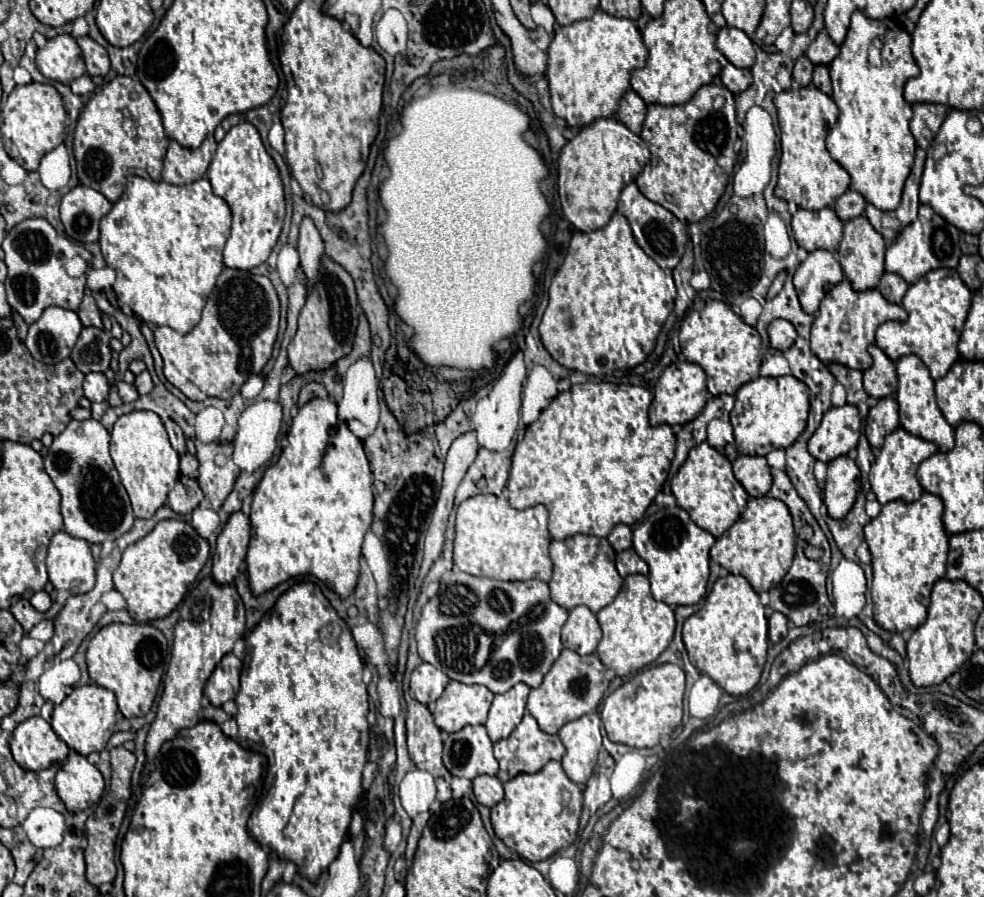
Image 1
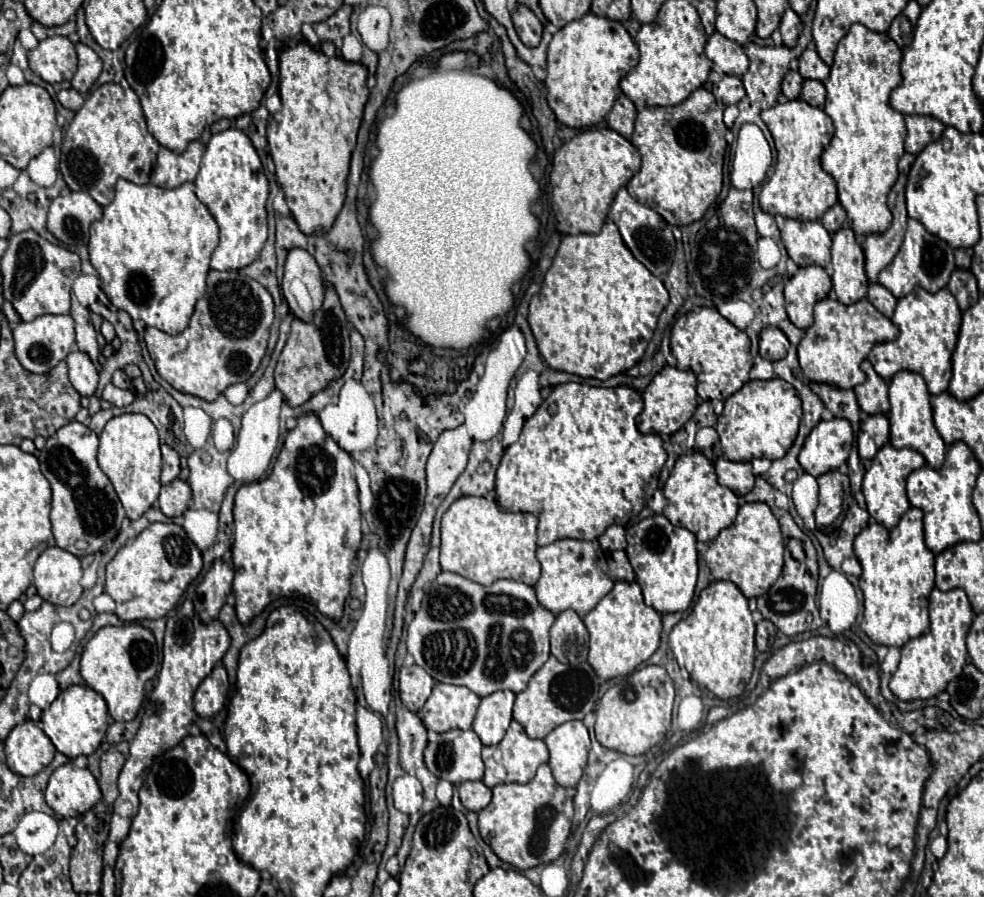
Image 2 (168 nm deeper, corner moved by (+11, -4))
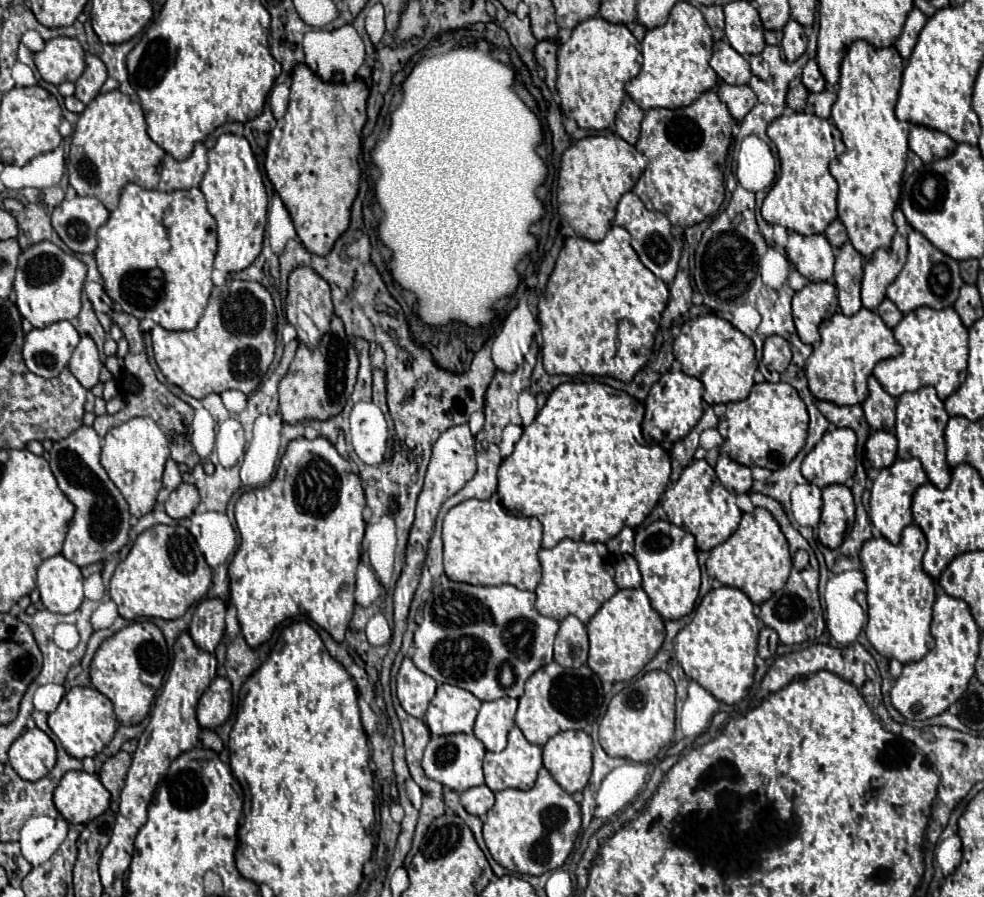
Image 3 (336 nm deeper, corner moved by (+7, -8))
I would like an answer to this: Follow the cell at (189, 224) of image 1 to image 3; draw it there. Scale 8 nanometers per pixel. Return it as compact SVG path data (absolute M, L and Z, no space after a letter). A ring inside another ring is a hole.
M126 184L120 196L120 204L114 212L110 212L110 218L104 226L98 228L98 248L94 252L96 262L98 262L98 270L104 278L104 290L106 294L126 312L136 316L138 320L142 318L150 318L156 324L160 324L164 330L194 330L198 324L200 314L206 308L208 296L212 292L212 264L214 264L214 256L216 256L216 220L210 216L208 208L206 208L206 200L204 194L200 192L200 188L188 188L188 190L176 190L176 192L160 192L160 190L146 190L138 184Z

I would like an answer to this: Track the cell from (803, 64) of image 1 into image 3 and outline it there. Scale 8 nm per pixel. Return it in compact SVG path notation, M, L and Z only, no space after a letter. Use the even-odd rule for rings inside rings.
M796 84L796 86L792 86L792 88L788 90L786 102L788 102L788 106L790 106L792 110L800 112L800 110L804 110L804 106L806 106L806 96L808 96L806 86L804 86L804 84Z

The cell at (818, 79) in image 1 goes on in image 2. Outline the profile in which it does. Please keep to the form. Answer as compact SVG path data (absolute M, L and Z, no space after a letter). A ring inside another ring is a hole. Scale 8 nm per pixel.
M804 80L804 86L802 86L802 96L800 96L804 102L808 102L810 106L818 106L822 108L824 106L824 100L826 100L826 88L822 82L816 82L816 80Z

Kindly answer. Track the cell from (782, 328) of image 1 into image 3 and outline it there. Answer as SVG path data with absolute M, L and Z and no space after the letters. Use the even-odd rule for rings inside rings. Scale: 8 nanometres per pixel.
M768 336L764 340L764 360L762 362L768 366L768 370L784 372L790 360L792 360L792 350L790 350L788 340L784 340L782 336Z

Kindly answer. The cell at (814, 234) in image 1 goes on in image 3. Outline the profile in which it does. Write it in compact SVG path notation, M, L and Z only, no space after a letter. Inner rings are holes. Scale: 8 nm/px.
M790 232L786 254L794 268L810 282L832 280L834 250L824 234L802 236L798 232Z

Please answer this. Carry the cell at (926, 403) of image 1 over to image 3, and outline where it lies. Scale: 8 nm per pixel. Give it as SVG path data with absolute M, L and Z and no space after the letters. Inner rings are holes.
M922 386L916 392L904 392L896 398L896 426L894 434L898 438L898 458L918 458L924 466L928 480L944 490L950 482L950 466L946 462L946 446L944 446L944 428L948 422L948 412L944 402L938 398L932 386Z

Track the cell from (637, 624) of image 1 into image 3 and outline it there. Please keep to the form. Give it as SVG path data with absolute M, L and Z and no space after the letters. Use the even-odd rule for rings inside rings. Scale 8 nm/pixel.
M642 588L618 590L586 624L590 638L588 666L602 682L626 682L634 678L660 650L666 630L662 616L650 606Z

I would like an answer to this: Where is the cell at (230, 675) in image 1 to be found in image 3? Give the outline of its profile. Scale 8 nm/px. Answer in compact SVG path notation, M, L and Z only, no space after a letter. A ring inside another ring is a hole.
M216 676L198 702L198 708L196 708L198 722L202 728L216 728L224 724L230 712L232 712L230 682L228 678Z

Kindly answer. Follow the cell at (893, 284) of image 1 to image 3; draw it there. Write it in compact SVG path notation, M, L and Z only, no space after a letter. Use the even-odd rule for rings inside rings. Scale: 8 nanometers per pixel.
M884 298L882 302L880 302L880 306L876 308L876 314L884 320L884 324L888 326L888 328L894 328L900 320L902 320L902 312L896 308L896 304L892 302L892 300L888 300L888 298Z

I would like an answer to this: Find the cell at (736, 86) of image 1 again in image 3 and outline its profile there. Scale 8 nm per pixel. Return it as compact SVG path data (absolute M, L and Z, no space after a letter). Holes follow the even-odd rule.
M722 82L718 86L718 98L722 104L726 104L728 112L736 120L742 120L756 104L756 94L752 92L750 86L732 86L732 84Z

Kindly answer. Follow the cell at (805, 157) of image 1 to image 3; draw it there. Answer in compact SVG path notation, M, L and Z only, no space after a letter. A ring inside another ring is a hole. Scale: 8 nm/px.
M794 112L770 122L768 136L778 148L780 178L762 204L762 218L768 224L782 224L798 234L822 234L836 218L838 184L828 172L828 164L846 150L842 135L830 119L808 112Z

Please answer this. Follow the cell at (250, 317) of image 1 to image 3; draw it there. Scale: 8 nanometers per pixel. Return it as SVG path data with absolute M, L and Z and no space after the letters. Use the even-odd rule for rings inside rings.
M226 280L226 284L212 290L208 306L194 330L168 331L162 326L152 330L156 364L170 384L176 384L198 400L212 392L222 394L230 388L250 394L256 390L274 360L274 318L272 296L262 284Z

